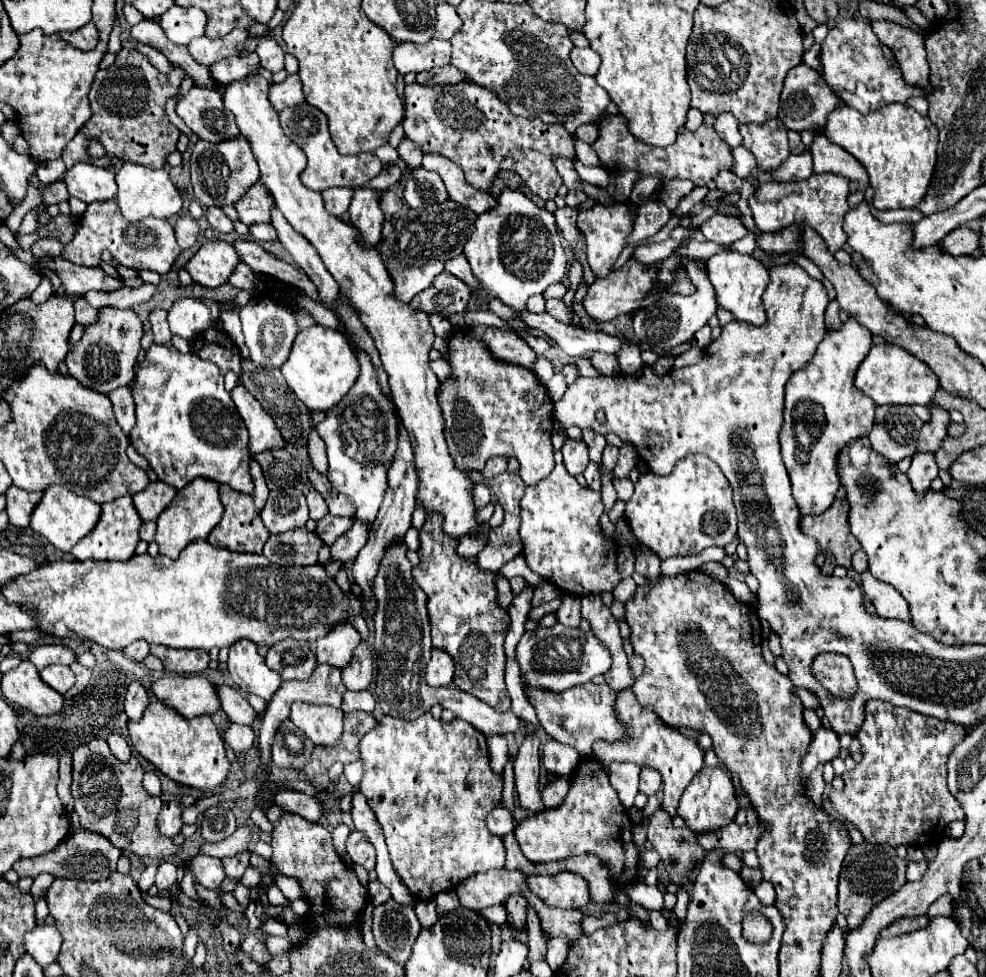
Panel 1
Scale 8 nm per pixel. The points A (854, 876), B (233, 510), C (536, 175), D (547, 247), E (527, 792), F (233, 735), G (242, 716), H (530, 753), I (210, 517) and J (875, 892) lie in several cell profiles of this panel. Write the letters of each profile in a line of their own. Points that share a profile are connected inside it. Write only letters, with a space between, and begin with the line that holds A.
A J
B
C
D
E H
F
G
I

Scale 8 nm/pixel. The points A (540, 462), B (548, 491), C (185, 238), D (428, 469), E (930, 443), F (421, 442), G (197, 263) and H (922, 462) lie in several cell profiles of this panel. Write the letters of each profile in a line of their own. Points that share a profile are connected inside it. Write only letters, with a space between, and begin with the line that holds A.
A
B
C
D F
E
G
H

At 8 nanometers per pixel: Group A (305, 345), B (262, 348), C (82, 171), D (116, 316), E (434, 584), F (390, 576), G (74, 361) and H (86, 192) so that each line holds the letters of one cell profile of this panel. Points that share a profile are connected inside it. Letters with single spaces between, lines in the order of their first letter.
A
B
C H
D G
E
F

